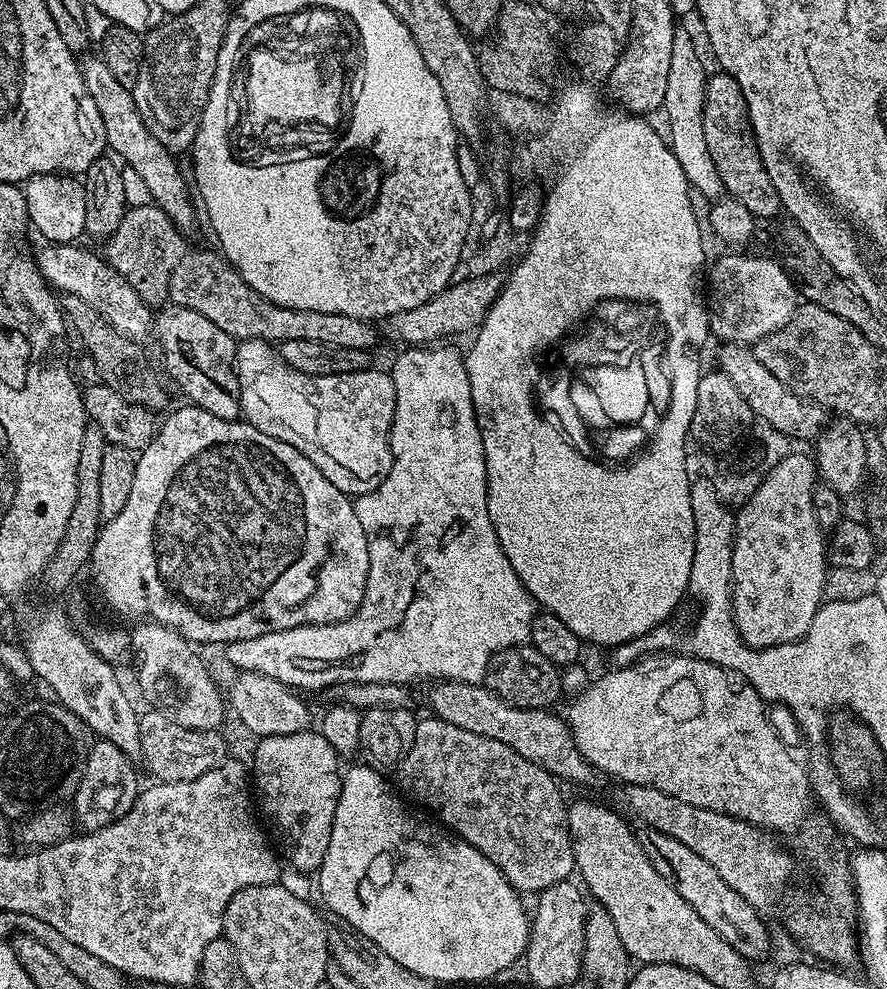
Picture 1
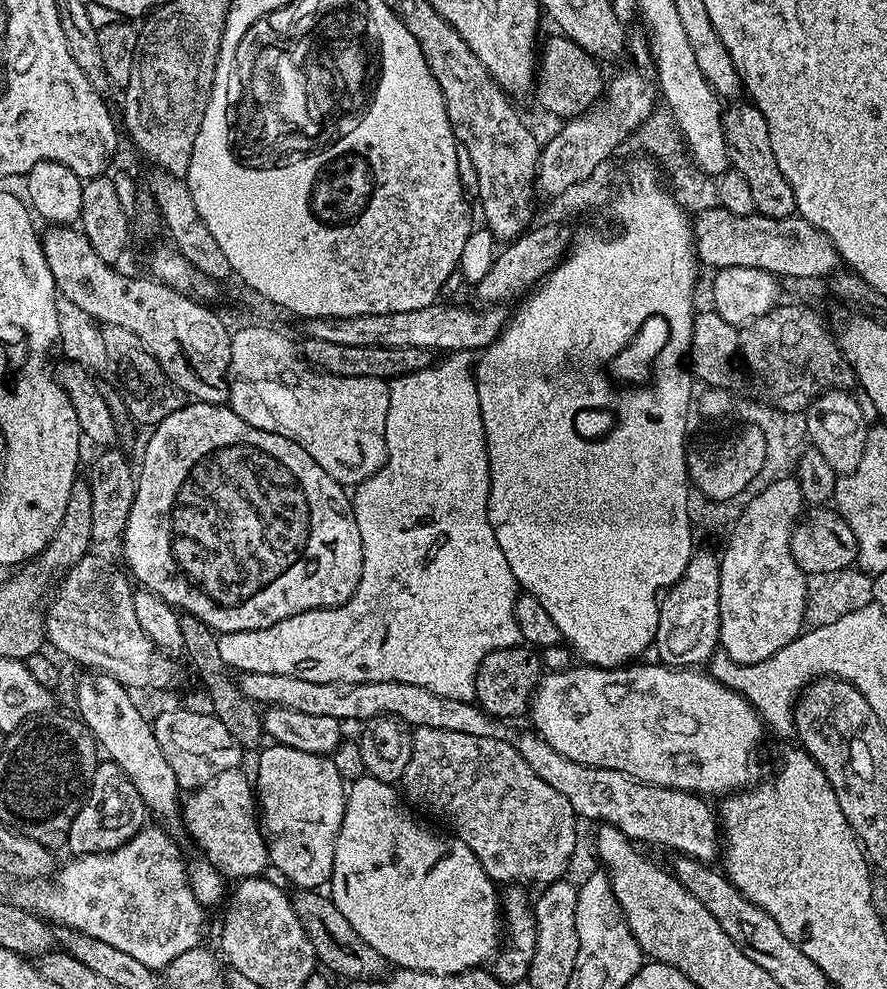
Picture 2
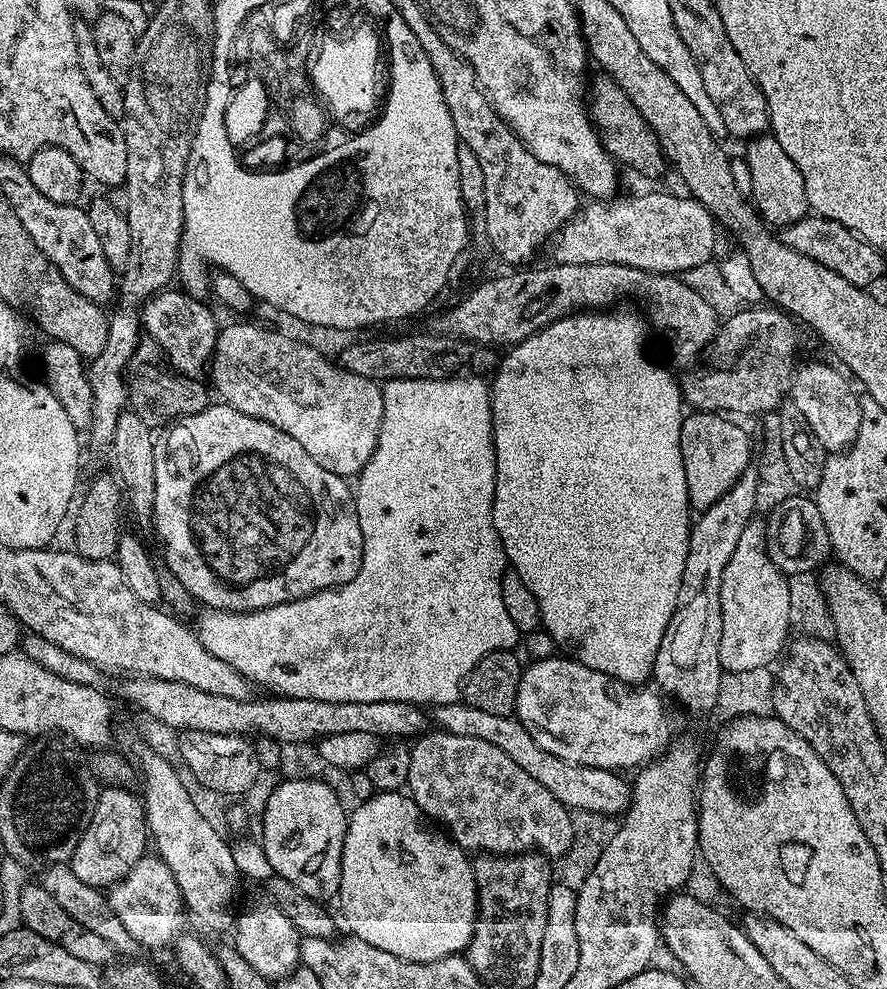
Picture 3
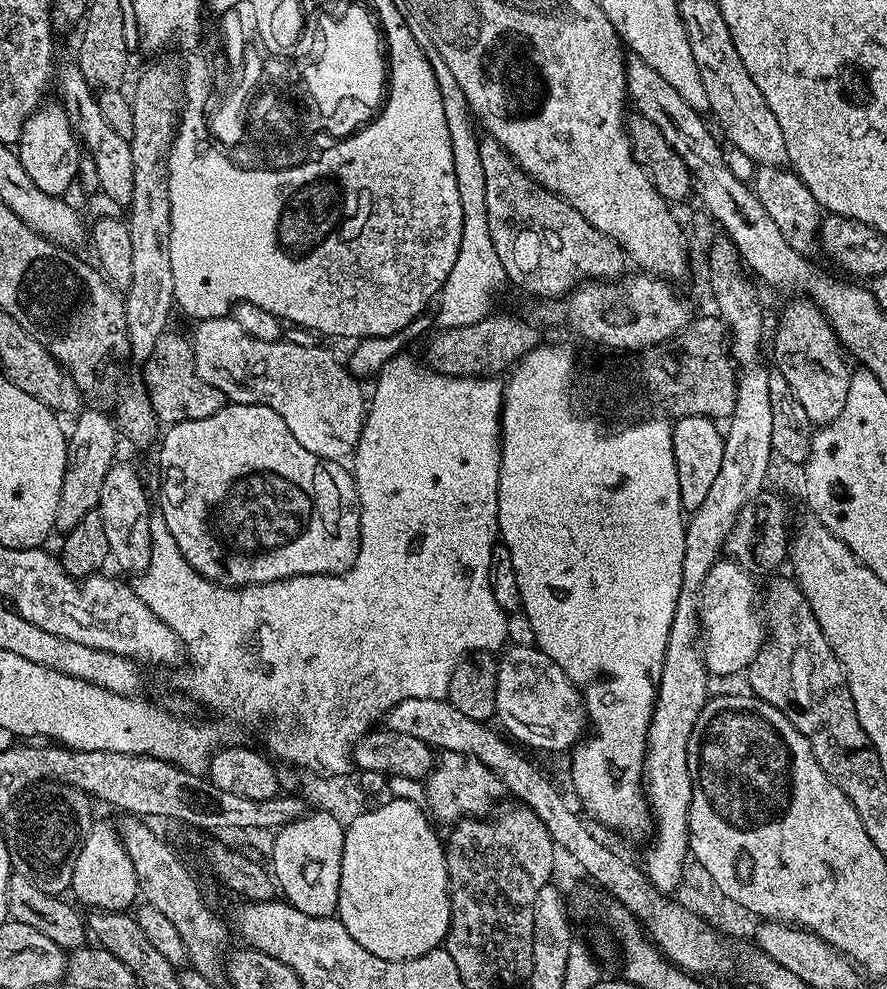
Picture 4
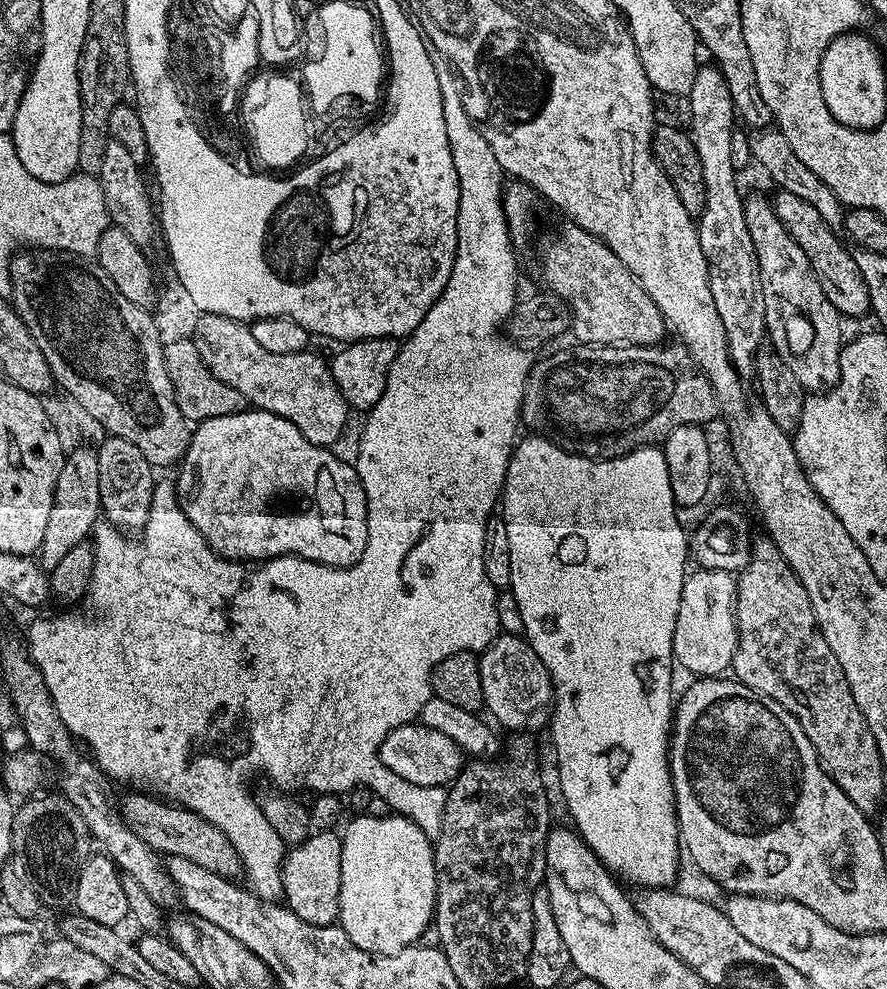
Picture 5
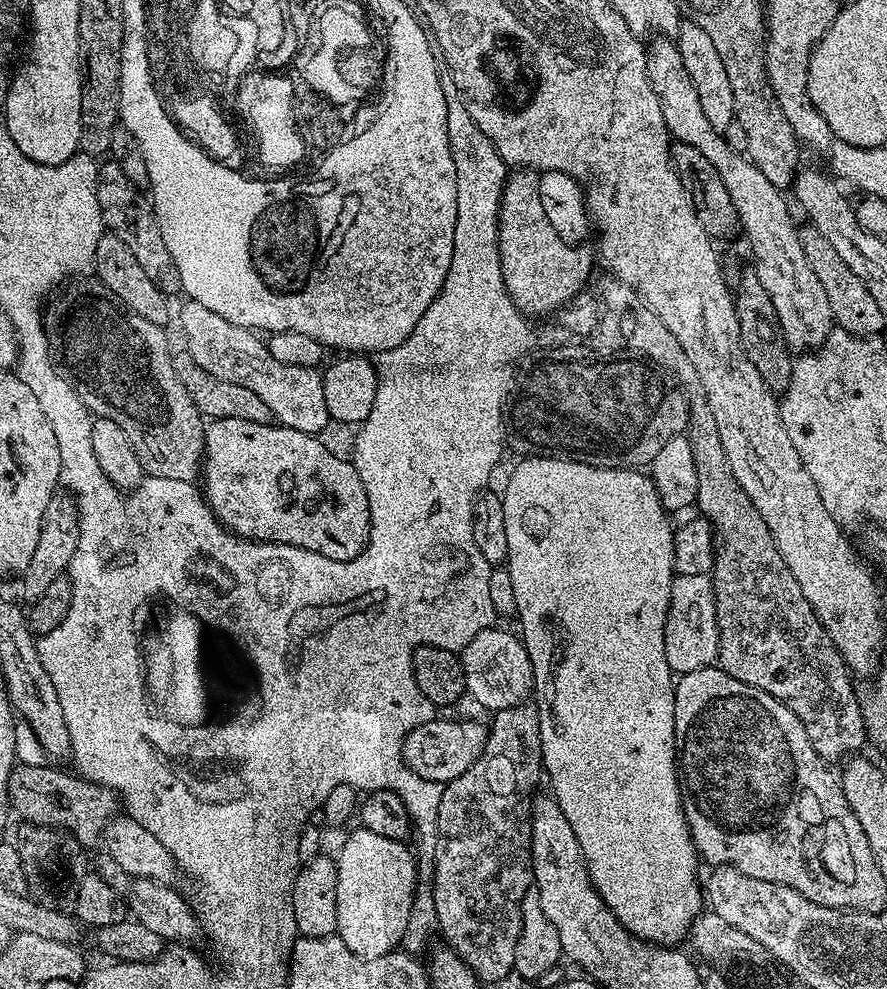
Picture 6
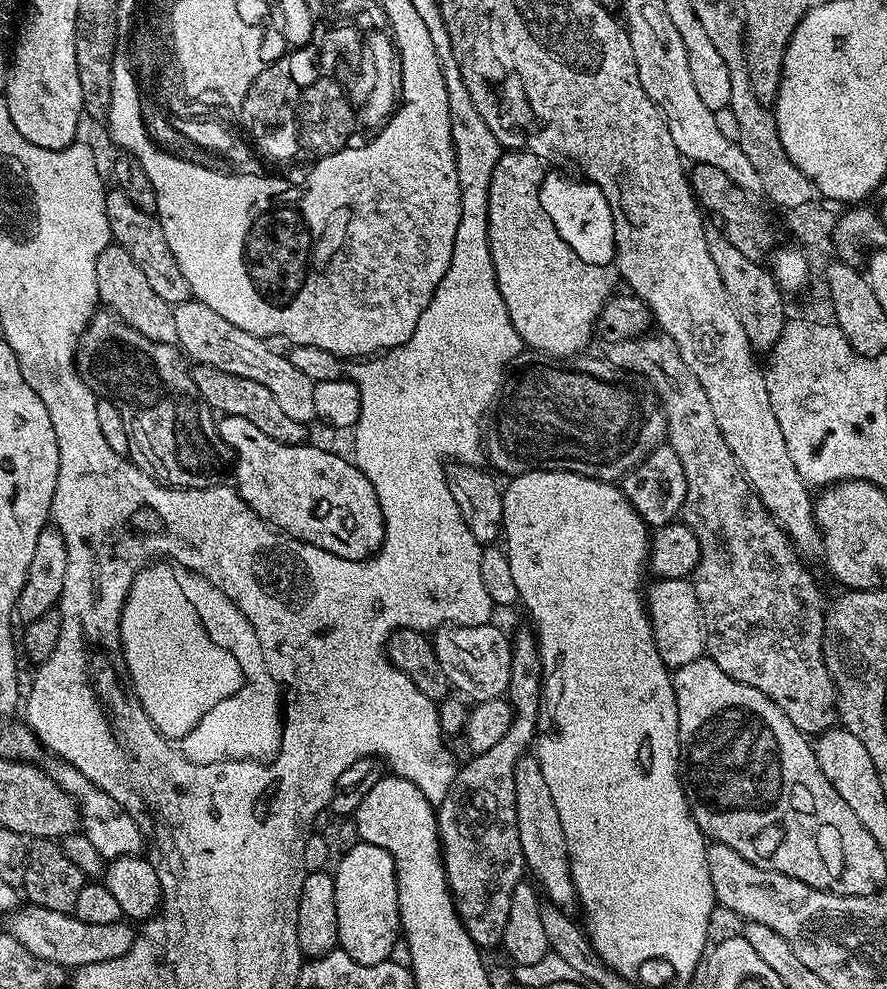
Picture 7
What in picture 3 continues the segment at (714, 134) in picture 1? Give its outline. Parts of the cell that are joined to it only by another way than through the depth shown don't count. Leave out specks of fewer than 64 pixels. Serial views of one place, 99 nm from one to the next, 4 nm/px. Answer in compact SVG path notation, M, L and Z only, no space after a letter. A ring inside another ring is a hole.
M771 134L753 136L747 144L748 153L743 153L742 158L750 166L750 182L752 183L750 200L764 223L783 230L788 225L798 222L803 216L809 215L806 182L802 182L802 170L794 166L790 154L782 150L782 145L775 136Z

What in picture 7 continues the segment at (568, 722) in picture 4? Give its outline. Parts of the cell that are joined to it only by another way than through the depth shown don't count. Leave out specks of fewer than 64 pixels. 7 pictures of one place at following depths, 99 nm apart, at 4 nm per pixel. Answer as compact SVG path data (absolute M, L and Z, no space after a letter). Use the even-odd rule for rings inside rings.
M489 622L461 628L444 626L431 637L434 654L438 654L442 670L446 670L449 685L455 691L457 688L461 697L472 702L499 700L508 691L512 645L509 637L504 637L494 625Z

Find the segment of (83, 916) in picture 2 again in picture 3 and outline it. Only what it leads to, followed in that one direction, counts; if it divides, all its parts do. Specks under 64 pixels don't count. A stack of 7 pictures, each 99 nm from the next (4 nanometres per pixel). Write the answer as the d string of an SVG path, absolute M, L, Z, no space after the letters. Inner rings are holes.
M145 854L127 876L115 881L107 889L106 897L119 921L137 940L141 949L175 945L177 938L185 931L186 909L178 882L174 882L170 866L166 866L166 862L162 862L155 854Z

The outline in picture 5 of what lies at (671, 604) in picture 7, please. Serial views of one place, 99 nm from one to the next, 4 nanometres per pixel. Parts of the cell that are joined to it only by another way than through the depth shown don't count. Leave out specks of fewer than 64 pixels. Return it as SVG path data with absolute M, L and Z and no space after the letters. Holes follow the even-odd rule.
M718 570L689 571L684 577L682 602L674 622L672 659L696 678L723 677L736 653L736 576Z

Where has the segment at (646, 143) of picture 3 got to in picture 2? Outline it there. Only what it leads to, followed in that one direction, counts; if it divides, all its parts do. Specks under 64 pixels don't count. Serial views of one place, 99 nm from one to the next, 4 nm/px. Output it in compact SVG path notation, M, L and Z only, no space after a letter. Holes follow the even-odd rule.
M555 34L548 41L543 41L538 52L538 67L534 96L548 112L561 118L580 116L590 111L603 96L606 89L606 76L600 73L601 65L596 57L582 50L570 37Z

